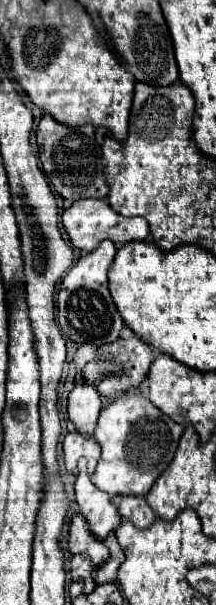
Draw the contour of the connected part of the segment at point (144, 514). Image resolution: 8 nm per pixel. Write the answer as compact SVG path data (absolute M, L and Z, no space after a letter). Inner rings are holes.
M115 495L113 503L117 505L119 515L139 529L145 529L155 521L155 513L143 495Z

